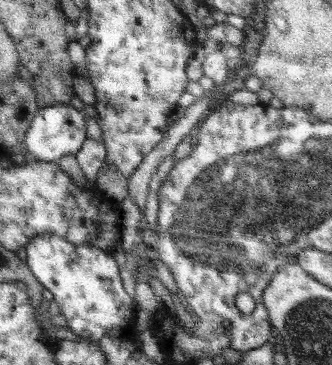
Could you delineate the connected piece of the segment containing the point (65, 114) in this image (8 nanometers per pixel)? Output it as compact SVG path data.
M71 104L40 108L29 130L25 132L24 143L27 152L43 161L59 160L63 155L76 154L86 138L86 117L82 110L75 109Z

